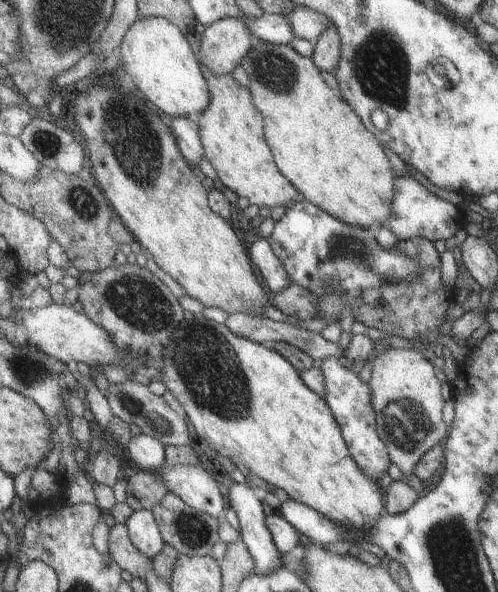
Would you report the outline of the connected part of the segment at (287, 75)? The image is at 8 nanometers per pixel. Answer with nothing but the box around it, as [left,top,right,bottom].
[241,40,394,230]

